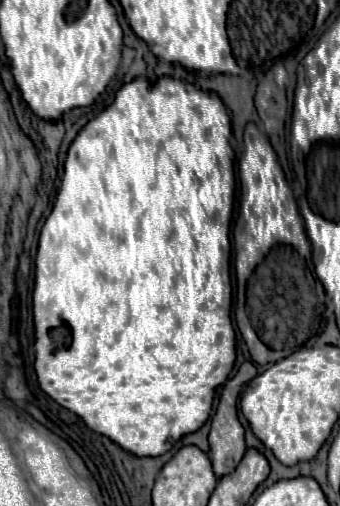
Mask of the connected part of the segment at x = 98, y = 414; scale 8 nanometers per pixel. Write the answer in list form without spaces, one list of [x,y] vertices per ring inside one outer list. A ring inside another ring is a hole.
[[[137,77],[131,83],[125,83],[117,93],[115,93],[115,101],[101,111],[95,119],[91,119],[73,139],[69,151],[67,151],[67,159],[65,159],[65,173],[61,179],[61,189],[57,193],[55,205],[51,209],[51,215],[47,217],[43,229],[41,229],[37,248],[37,257],[35,257],[35,291],[33,291],[33,319],[35,319],[35,371],[37,371],[37,379],[41,389],[55,399],[59,405],[63,405],[65,409],[73,411],[75,415],[79,415],[89,429],[107,435],[111,441],[115,441],[117,445],[121,445],[125,451],[139,455],[139,457],[157,457],[167,453],[183,435],[197,431],[207,419],[212,415],[213,401],[216,395],[217,388],[227,381],[233,363],[235,363],[235,331],[233,331],[233,323],[231,323],[231,281],[229,281],[229,221],[231,221],[231,209],[233,209],[234,191],[236,185],[236,177],[234,169],[236,169],[236,159],[229,139],[232,136],[231,117],[229,111],[225,107],[225,103],[221,101],[221,97],[217,93],[207,93],[203,89],[197,89],[191,83],[183,83],[177,79],[169,79],[169,77],[161,77],[155,83],[151,83],[145,77]],[[67,327],[67,335],[71,337],[69,345],[57,345],[53,341],[53,331]]]

